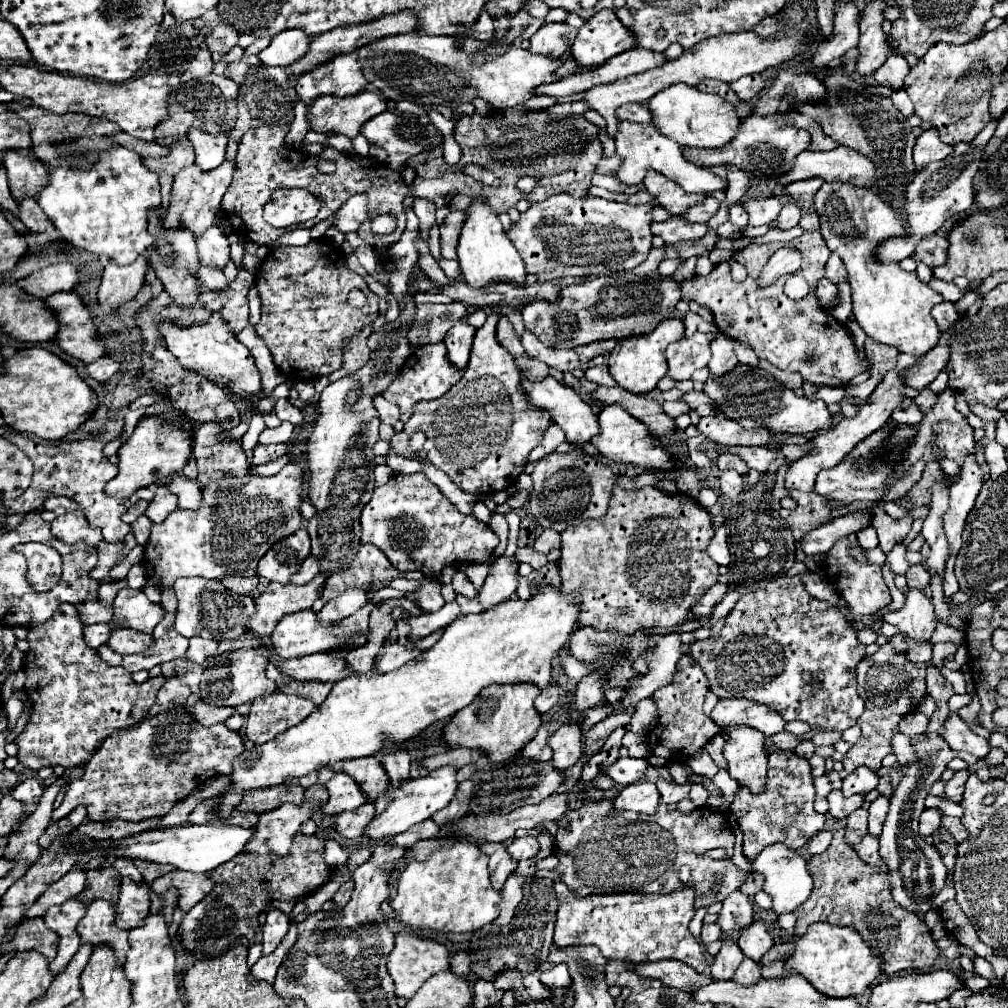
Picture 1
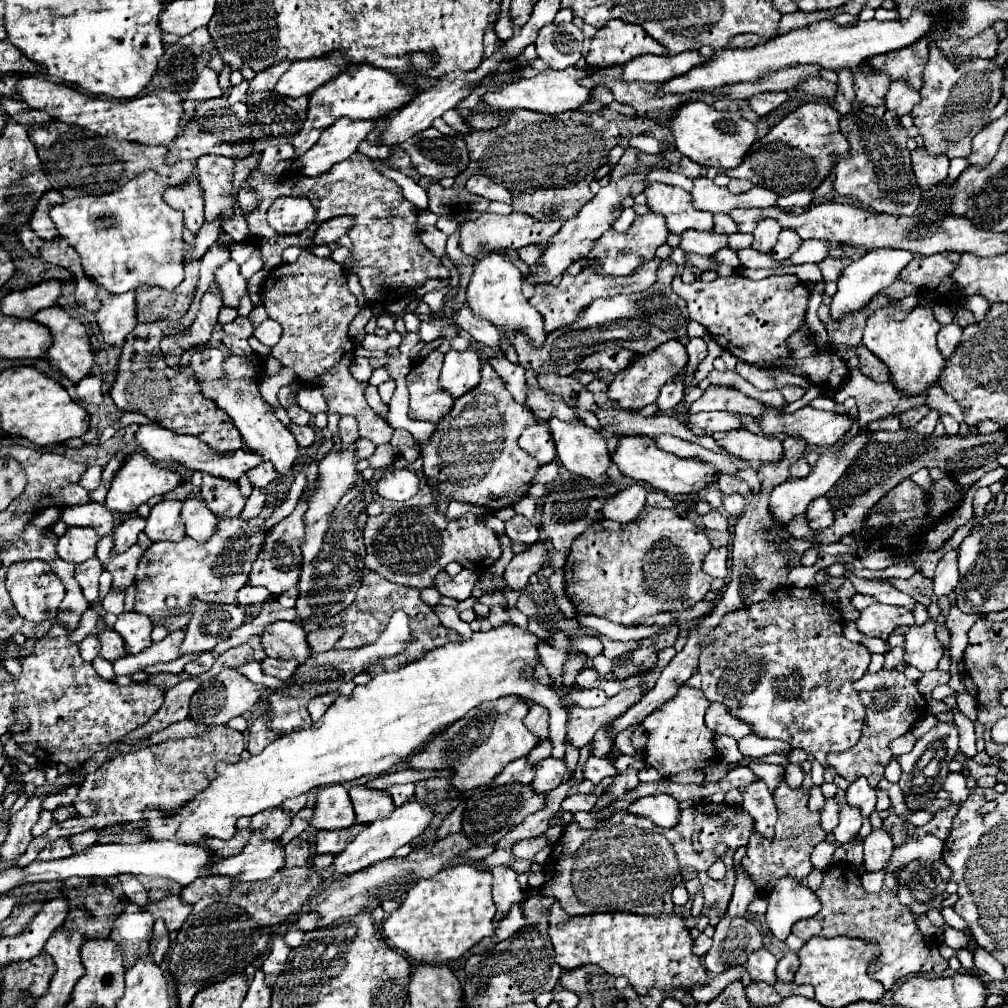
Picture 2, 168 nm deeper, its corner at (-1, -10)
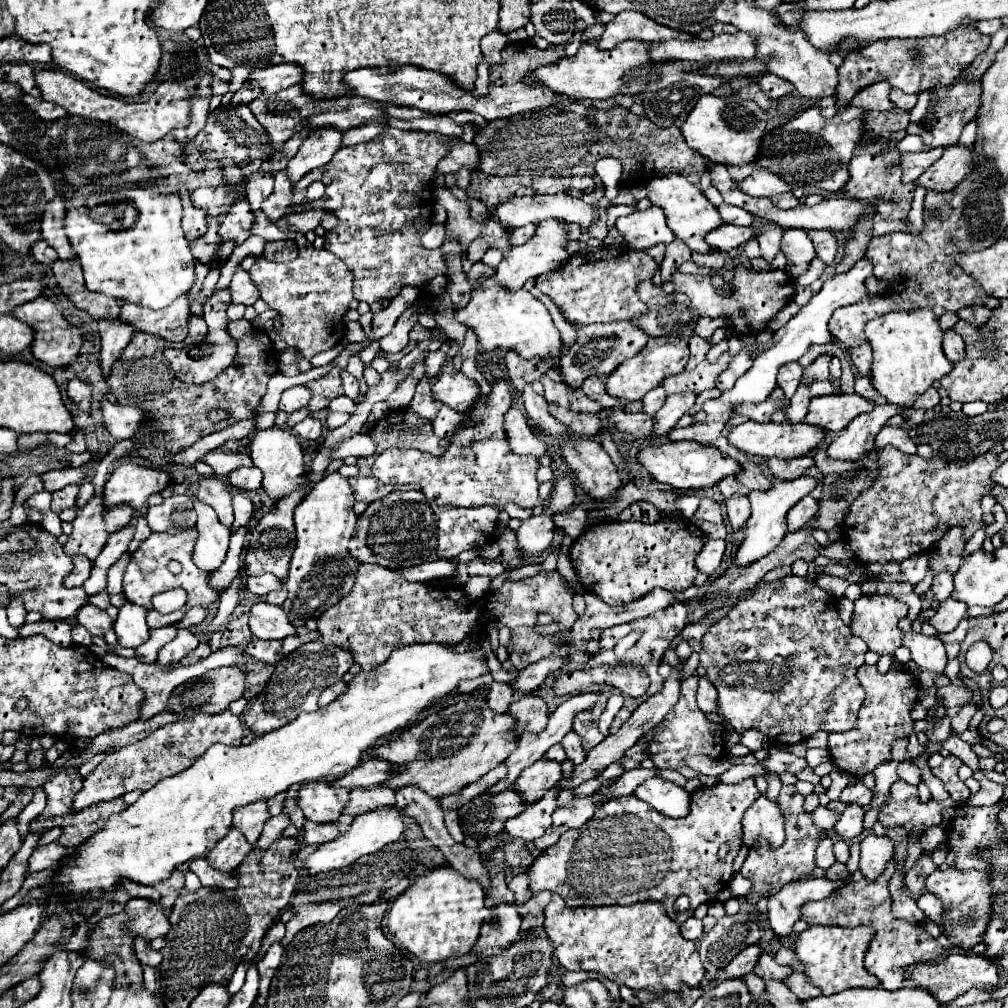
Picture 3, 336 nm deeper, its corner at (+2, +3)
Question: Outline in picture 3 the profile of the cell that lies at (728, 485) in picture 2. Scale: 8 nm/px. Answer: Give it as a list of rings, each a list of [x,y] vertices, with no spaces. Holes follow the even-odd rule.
[[[726,476],[718,482],[720,492],[724,494],[724,498],[730,498],[732,494],[748,494],[748,488],[744,484],[740,484],[734,476]]]

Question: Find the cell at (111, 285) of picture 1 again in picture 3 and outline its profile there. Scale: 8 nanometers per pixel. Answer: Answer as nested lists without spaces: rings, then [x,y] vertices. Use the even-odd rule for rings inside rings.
[[[100,318],[98,320],[98,328],[100,328],[100,338],[102,338],[102,352],[100,352],[100,366],[104,376],[108,374],[108,370],[112,368],[112,364],[116,362],[116,358],[120,358],[124,346],[130,342],[132,334],[134,334],[134,326],[122,322],[120,318],[108,320],[108,318]]]

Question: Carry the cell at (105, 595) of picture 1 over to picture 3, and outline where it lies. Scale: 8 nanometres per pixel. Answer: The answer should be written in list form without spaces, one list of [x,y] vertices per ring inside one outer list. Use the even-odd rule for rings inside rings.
[[[40,620],[36,624],[24,624],[18,630],[20,638],[28,638],[34,634],[44,634],[48,640],[52,640],[58,646],[70,646],[72,644],[72,626],[64,622],[54,622],[54,620]]]

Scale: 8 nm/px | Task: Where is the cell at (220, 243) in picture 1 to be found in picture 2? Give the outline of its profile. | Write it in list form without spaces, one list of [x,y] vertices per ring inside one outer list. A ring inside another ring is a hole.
[[[229,259],[223,267],[215,271],[215,279],[223,293],[223,305],[239,309],[241,297],[247,293],[247,281],[241,277],[239,265],[233,259]]]

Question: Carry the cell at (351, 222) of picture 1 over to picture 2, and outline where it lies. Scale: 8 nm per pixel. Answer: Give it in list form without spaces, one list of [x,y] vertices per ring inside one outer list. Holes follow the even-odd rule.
[[[333,217],[319,225],[319,229],[315,231],[313,243],[315,245],[331,245],[341,235],[345,235],[351,227],[353,227],[353,217]]]

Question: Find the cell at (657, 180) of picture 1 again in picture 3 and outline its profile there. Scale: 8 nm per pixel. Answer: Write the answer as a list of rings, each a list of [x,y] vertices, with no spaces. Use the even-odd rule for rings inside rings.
[[[664,174],[664,176],[650,178],[646,182],[646,190],[648,190],[648,200],[666,212],[668,226],[678,238],[682,238],[696,252],[712,250],[704,242],[704,234],[706,234],[706,230],[714,230],[716,226],[720,226],[722,218],[720,218],[716,206],[712,202],[708,202],[708,198],[704,198],[704,194],[700,192],[698,186],[690,184],[682,174]]]

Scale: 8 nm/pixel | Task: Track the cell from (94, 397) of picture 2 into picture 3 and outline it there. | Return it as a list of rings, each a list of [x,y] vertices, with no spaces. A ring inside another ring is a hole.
[[[72,378],[68,382],[68,396],[80,406],[80,410],[90,410],[92,402],[92,384],[82,378]]]

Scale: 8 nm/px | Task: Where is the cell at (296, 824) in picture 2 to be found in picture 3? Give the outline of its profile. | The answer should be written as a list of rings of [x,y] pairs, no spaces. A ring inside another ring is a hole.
[[[280,814],[280,816],[270,818],[270,820],[266,822],[264,832],[262,832],[260,840],[256,842],[256,846],[258,846],[258,848],[268,848],[276,838],[282,836],[284,828],[288,828],[288,826],[290,826],[290,818],[288,818],[286,814]]]

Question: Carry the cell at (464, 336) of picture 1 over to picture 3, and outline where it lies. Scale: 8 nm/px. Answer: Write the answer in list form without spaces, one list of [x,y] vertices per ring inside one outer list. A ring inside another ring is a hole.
[[[448,358],[440,368],[436,382],[432,384],[432,394],[436,400],[448,404],[452,410],[464,412],[478,400],[480,386],[464,376],[460,370],[456,370],[454,360]]]

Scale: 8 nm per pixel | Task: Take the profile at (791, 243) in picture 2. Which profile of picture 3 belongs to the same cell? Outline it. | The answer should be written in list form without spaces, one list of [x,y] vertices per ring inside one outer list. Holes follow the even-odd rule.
[[[786,228],[782,234],[782,252],[794,264],[788,270],[792,278],[798,278],[800,274],[804,274],[808,270],[810,260],[814,258],[814,246],[812,246],[812,240],[808,238],[808,232]]]

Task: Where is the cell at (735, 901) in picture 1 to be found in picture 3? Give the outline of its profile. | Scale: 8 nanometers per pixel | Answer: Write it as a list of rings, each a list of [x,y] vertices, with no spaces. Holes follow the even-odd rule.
[[[738,912],[718,918],[716,926],[698,942],[698,954],[708,972],[708,978],[720,978],[722,968],[746,946],[758,944],[758,940],[760,928],[754,920],[748,918],[748,914]]]

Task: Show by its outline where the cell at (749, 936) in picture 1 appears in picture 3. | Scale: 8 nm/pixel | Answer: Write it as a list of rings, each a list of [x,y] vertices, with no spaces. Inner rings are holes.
[[[762,952],[762,954],[760,954],[760,958],[758,958],[758,962],[756,962],[756,968],[754,968],[754,974],[760,976],[762,980],[772,980],[772,978],[784,980],[790,972],[792,972],[790,966],[780,966],[780,964],[774,960],[774,956],[768,954],[768,952]]]

